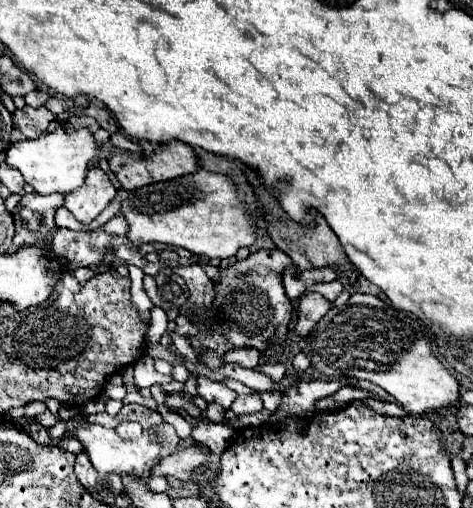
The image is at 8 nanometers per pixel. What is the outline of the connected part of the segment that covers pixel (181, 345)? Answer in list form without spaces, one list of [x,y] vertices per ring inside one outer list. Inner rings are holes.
[[[172,335],[172,341],[174,341],[174,345],[176,345],[176,349],[184,355],[184,357],[188,357],[190,361],[194,361],[196,363],[196,357],[194,357],[194,351],[192,351],[192,347],[188,345],[188,341],[182,337],[182,335]]]

